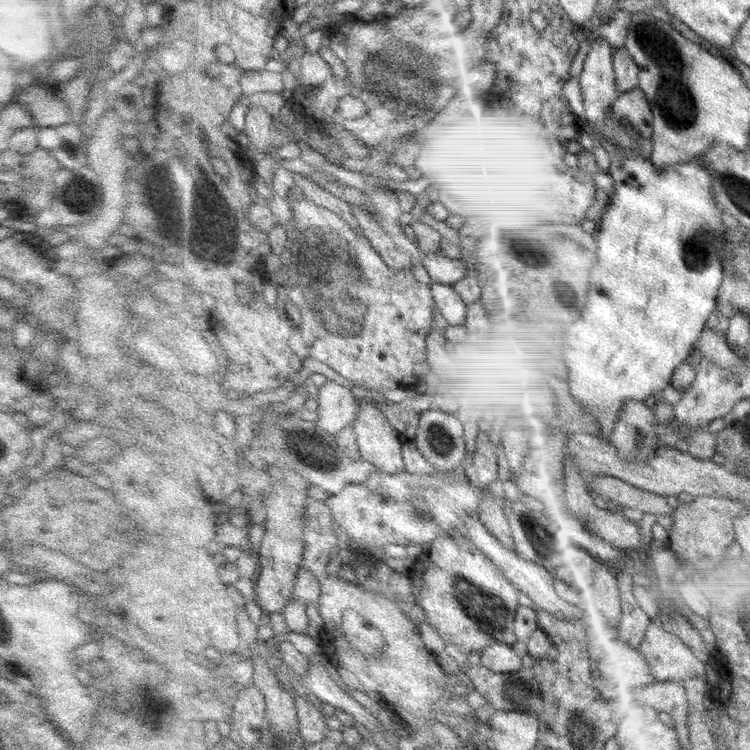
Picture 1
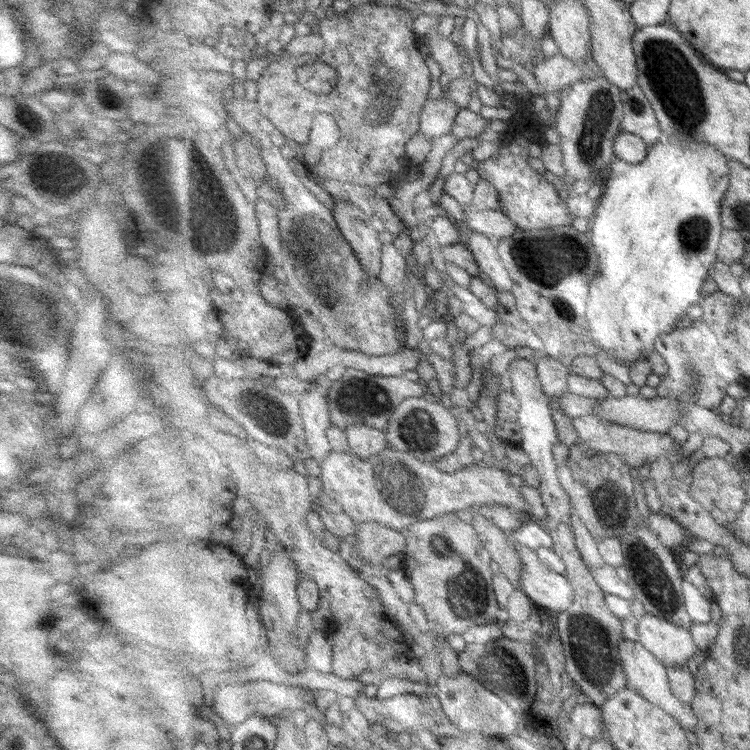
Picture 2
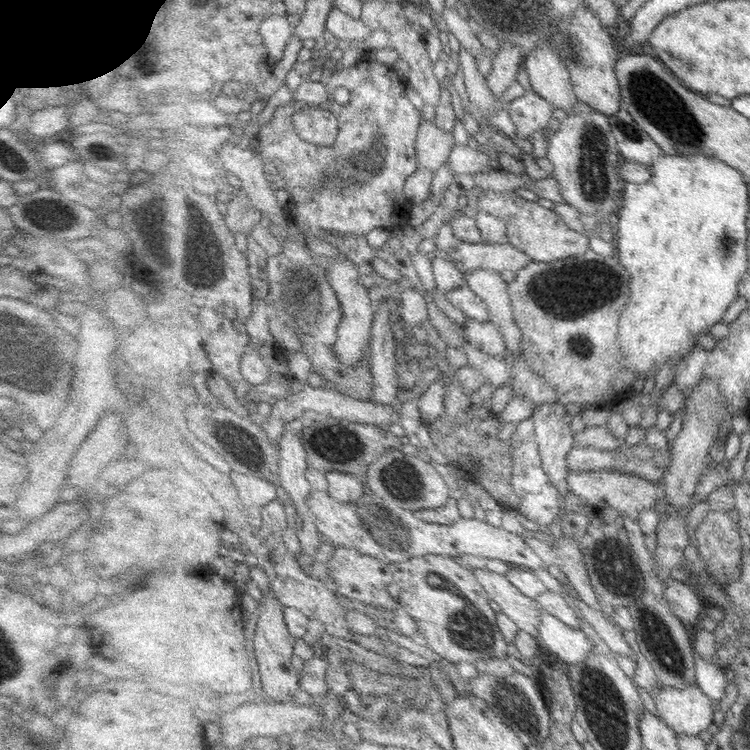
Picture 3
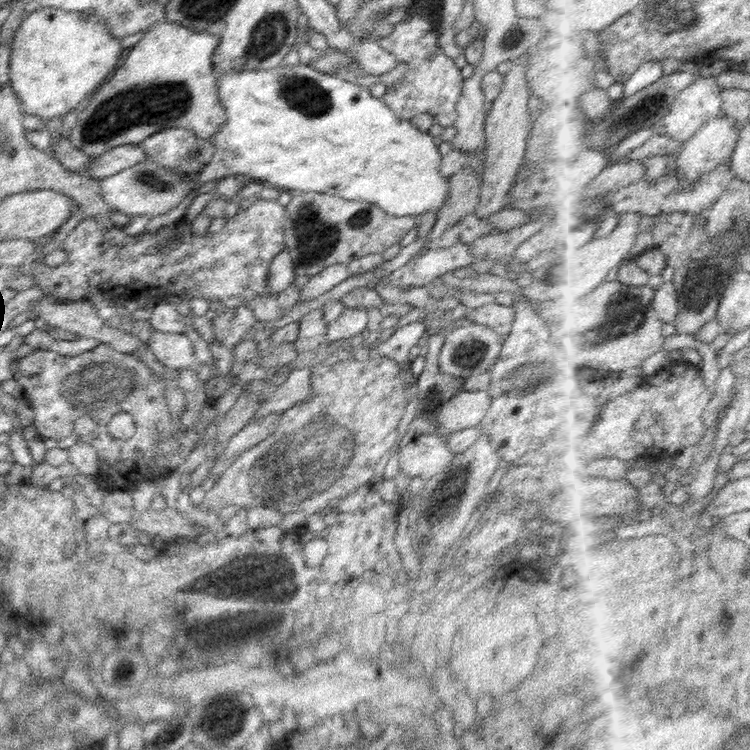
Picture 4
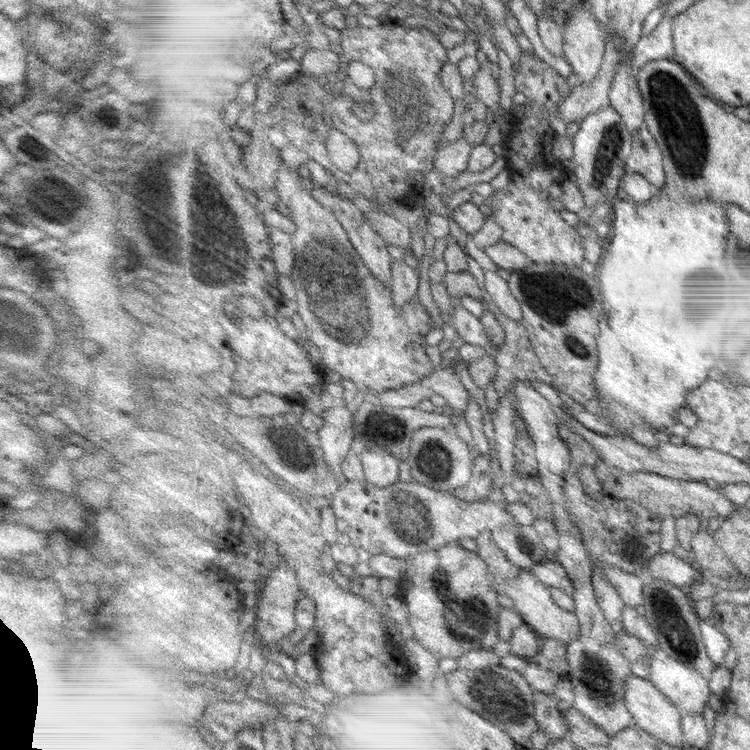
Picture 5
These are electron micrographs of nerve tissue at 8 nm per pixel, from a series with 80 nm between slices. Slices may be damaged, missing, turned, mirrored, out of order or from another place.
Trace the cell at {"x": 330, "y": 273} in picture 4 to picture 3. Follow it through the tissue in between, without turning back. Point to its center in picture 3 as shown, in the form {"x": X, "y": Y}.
{"x": 490, "y": 286}

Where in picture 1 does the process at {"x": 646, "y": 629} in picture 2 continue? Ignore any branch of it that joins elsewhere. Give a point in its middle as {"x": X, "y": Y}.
{"x": 671, "y": 659}

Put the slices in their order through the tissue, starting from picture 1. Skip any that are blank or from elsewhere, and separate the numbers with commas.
1, 4, 5, 2, 3

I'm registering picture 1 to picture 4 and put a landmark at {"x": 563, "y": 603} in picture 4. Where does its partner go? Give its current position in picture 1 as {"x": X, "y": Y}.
{"x": 190, "y": 554}

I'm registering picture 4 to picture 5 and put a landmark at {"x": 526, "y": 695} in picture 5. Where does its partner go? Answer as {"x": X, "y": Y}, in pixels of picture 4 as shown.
{"x": 700, "y": 262}

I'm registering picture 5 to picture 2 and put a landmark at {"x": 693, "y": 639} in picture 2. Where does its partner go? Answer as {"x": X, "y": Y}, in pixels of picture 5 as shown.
{"x": 707, "y": 681}

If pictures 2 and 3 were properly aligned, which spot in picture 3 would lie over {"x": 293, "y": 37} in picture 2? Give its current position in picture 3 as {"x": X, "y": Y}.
{"x": 300, "y": 89}

